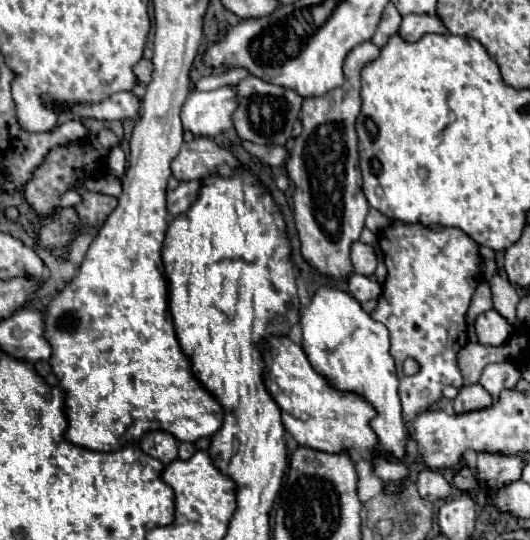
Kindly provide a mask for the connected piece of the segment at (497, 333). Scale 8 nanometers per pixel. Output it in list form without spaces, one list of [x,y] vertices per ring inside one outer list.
[[[488,310],[480,314],[474,322],[474,328],[478,342],[484,346],[500,346],[514,332],[514,328],[496,310]]]

